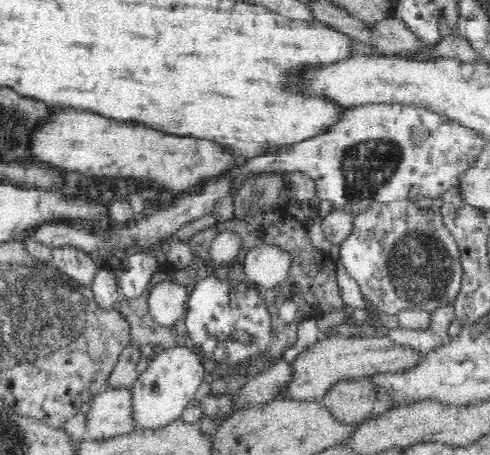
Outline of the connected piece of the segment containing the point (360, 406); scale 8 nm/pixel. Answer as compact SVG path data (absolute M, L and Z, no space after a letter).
M360 375L338 379L327 391L321 402L344 423L363 422L378 408L378 385L372 377Z

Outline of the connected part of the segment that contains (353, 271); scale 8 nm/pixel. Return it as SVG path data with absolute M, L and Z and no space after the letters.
M412 196L403 199L396 199L390 202L373 202L366 210L353 215L352 228L349 230L348 236L339 244L340 246L340 263L346 267L348 275L358 283L360 292L365 301L369 301L373 305L373 309L377 312L384 312L389 315L396 314L400 309L406 307L422 307L428 311L434 310L441 303L452 303L456 298L461 286L462 268L459 265L459 249L456 241L449 234L449 230L445 228L440 213L431 213L428 210L427 203Z

